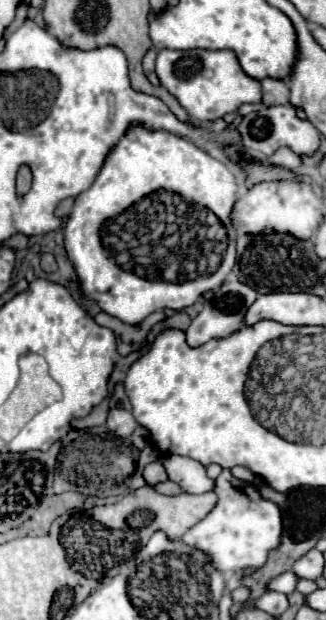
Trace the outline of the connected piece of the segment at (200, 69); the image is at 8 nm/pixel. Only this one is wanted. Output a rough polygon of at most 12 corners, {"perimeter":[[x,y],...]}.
{"perimeter":[[161,50],[159,82],[199,122],[259,104],[231,50]]}

